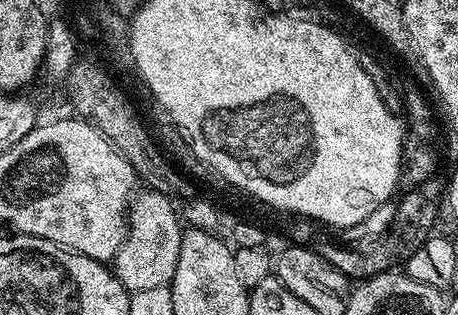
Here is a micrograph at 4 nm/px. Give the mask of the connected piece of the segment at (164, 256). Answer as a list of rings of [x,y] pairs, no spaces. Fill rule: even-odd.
[[[144,188],[130,198],[127,237],[113,262],[114,275],[127,288],[128,293],[170,286],[177,271],[177,255],[181,255],[181,239],[185,232],[180,214],[179,217],[175,214],[175,205],[176,202],[172,198],[155,189]]]

